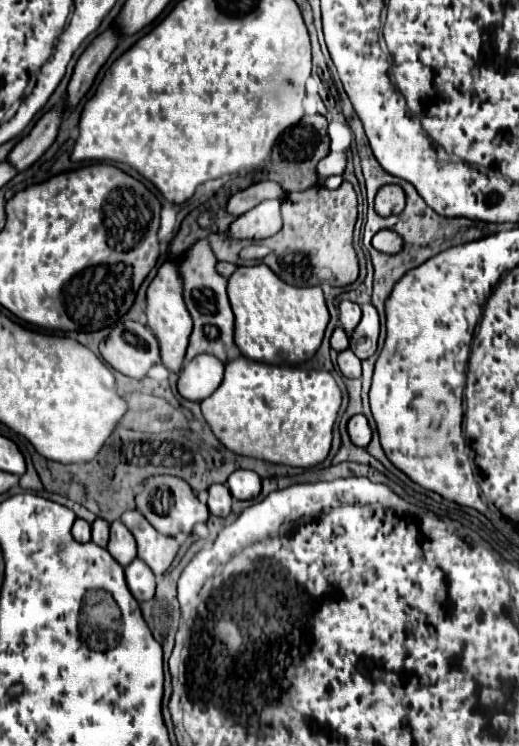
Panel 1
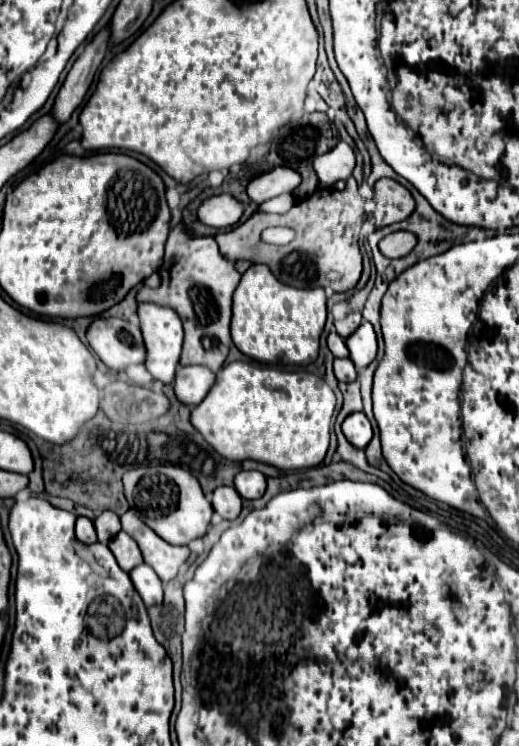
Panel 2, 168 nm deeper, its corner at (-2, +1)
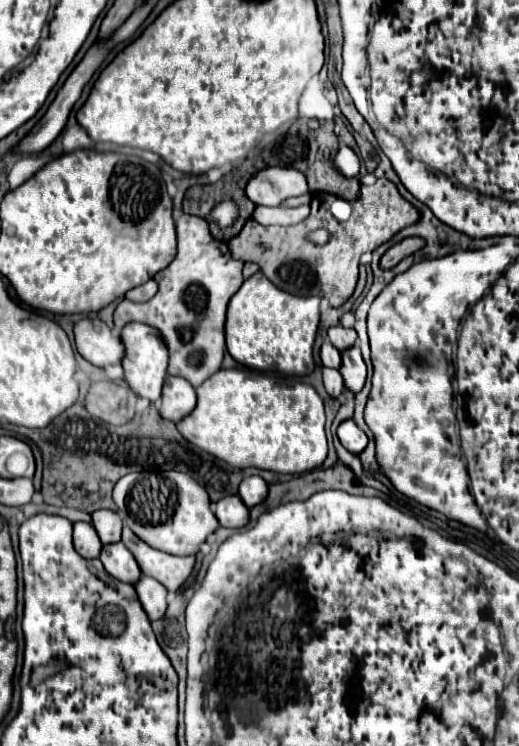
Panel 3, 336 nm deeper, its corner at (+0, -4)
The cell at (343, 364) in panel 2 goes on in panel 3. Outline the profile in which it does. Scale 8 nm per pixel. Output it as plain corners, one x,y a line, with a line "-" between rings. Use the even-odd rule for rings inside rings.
323,369
323,385
325,385
325,391
337,399
341,393
343,393
343,379
341,379
341,373
337,369

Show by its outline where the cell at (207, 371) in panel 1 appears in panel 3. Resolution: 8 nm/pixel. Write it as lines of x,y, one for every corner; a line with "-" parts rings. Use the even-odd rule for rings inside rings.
169,375
165,379
163,397
161,397
161,405
159,405
159,415
163,419
177,423
193,411
195,403
197,403
197,395
195,395
193,385
189,385
181,377

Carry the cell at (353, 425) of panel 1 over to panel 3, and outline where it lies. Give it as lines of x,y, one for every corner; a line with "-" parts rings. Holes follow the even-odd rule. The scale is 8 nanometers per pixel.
347,419
339,425
337,429
337,437
341,441
341,445
347,449
347,451
353,451
355,455
359,455
365,447
367,447
367,435
355,425
353,419

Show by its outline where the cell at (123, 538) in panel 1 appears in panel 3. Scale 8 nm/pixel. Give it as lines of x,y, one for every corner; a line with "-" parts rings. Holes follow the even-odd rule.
121,541
113,545
105,545
99,559
105,571
119,581
135,585
141,577
141,569
137,567
137,561
133,559
133,555
127,551
127,547

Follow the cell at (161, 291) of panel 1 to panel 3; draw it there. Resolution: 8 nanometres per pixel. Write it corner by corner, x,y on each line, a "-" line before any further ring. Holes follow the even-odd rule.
129,323
121,331
121,343
125,347
125,357
123,357
123,379
127,381
129,389
143,397
149,399
151,403
157,403
161,399
161,387
163,379
167,375
167,347
159,335
157,329
145,325
145,323

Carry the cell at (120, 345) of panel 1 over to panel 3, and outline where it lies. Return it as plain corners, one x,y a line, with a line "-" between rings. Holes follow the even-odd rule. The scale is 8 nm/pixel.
81,319
73,327
75,347
83,359
97,367
121,363
125,349
101,319

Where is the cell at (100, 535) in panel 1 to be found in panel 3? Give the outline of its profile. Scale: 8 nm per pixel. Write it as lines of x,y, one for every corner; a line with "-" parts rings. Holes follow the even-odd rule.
101,509
101,511
91,513
91,517
93,517
93,527
103,545
117,543
121,539
121,519
115,511

